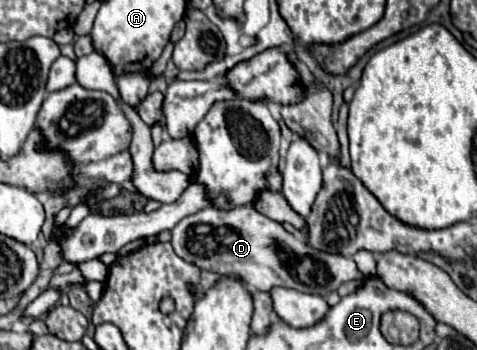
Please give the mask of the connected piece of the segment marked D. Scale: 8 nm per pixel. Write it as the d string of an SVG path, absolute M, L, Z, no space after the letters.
M210 206L202 208L200 212L182 218L172 228L172 246L182 260L198 266L200 270L238 278L248 290L258 288L268 292L274 286L286 286L326 296L340 284L364 276L350 256L312 248L302 236L286 232L280 222L260 214L254 206L234 208L230 212L218 212Z

